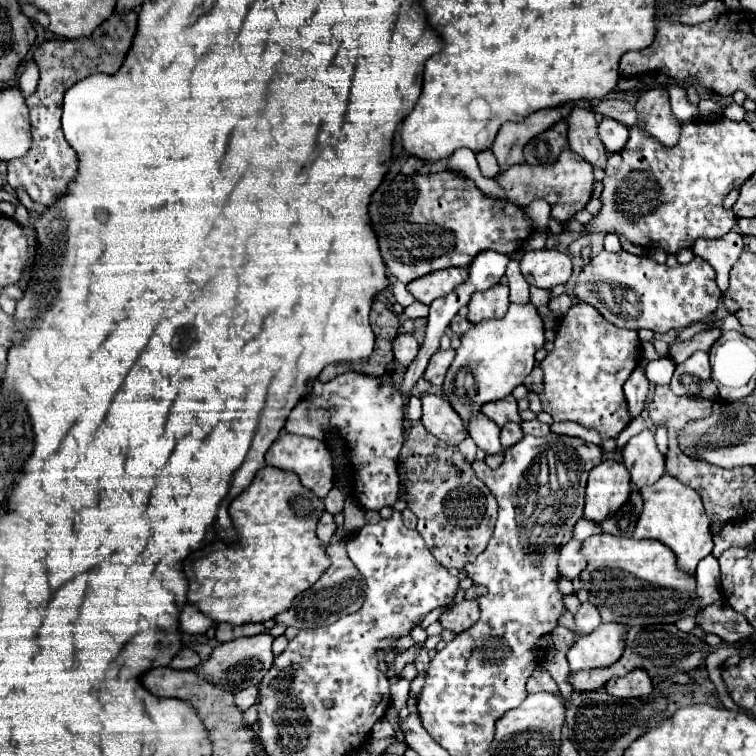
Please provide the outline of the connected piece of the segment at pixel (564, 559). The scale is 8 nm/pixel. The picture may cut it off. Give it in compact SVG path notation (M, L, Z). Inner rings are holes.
M572 538L564 548L560 548L558 569L562 578L573 580L586 568L587 561L584 554L580 554L582 542Z

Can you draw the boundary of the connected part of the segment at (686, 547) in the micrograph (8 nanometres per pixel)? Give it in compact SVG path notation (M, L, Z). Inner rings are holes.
M664 474L656 484L640 488L640 494L644 500L644 510L638 518L634 538L660 540L662 544L672 548L672 552L678 558L680 568L694 574L698 562L704 556L708 556L714 548L712 532L710 532L710 520L704 512L700 496L690 486L678 482L674 476L668 476L668 474Z

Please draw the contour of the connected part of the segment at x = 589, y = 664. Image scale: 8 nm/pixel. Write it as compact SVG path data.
M600 624L592 634L578 638L568 650L570 668L602 668L618 662L624 652L626 632L626 624Z

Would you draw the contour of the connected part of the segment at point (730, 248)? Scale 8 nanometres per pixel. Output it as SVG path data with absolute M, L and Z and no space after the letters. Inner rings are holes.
M730 230L722 238L716 240L696 240L692 246L692 252L700 258L704 258L714 270L716 270L716 283L722 292L728 290L728 274L730 268L736 264L740 252L744 248L742 234L736 230Z

